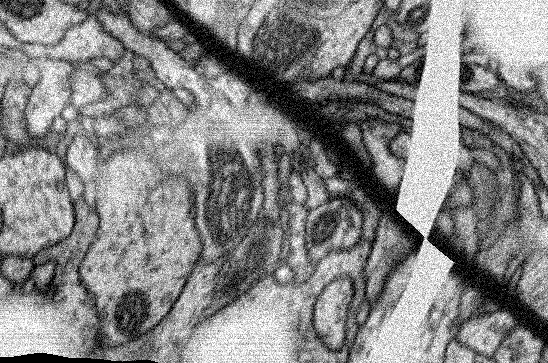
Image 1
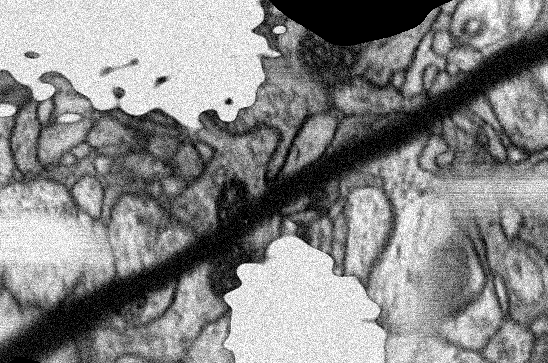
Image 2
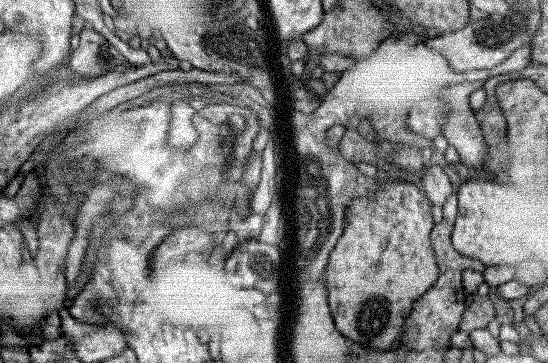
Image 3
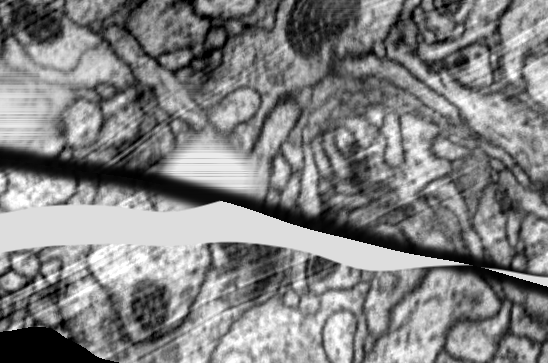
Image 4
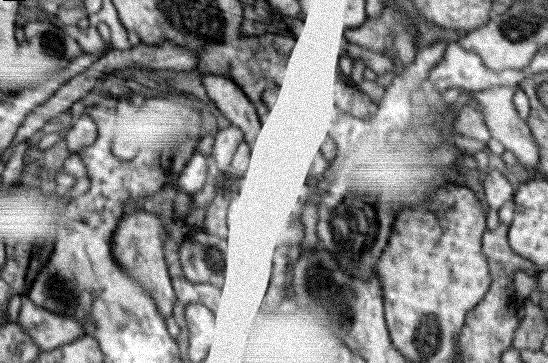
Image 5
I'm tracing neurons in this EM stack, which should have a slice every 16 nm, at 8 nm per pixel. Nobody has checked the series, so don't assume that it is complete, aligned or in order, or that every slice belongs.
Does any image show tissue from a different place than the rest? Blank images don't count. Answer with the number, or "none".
none

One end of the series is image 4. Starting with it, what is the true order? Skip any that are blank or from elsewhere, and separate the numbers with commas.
4, 3, 1, 5, 2

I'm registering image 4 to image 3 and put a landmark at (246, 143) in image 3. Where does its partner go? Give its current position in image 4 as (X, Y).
(337, 163)

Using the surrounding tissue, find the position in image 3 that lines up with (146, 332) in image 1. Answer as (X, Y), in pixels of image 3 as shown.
(353, 344)

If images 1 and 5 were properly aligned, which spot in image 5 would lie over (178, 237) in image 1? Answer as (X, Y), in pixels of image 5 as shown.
(402, 254)

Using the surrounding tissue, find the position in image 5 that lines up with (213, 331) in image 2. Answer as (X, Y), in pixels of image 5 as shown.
(355, 362)

